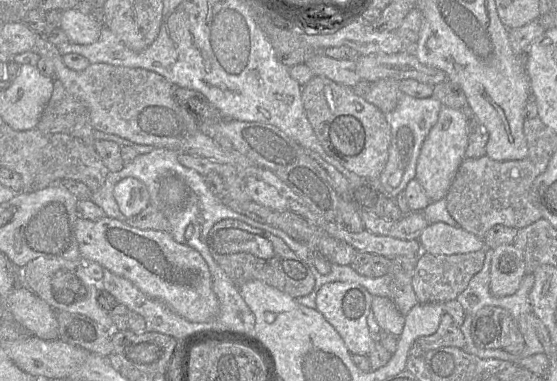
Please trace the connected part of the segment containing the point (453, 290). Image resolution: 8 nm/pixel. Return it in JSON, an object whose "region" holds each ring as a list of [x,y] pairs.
{"region":[[[484,250],[453,255],[420,253],[412,277],[412,287],[418,302],[444,304],[456,300],[457,296],[466,289],[472,277],[483,268],[484,260]]]}

